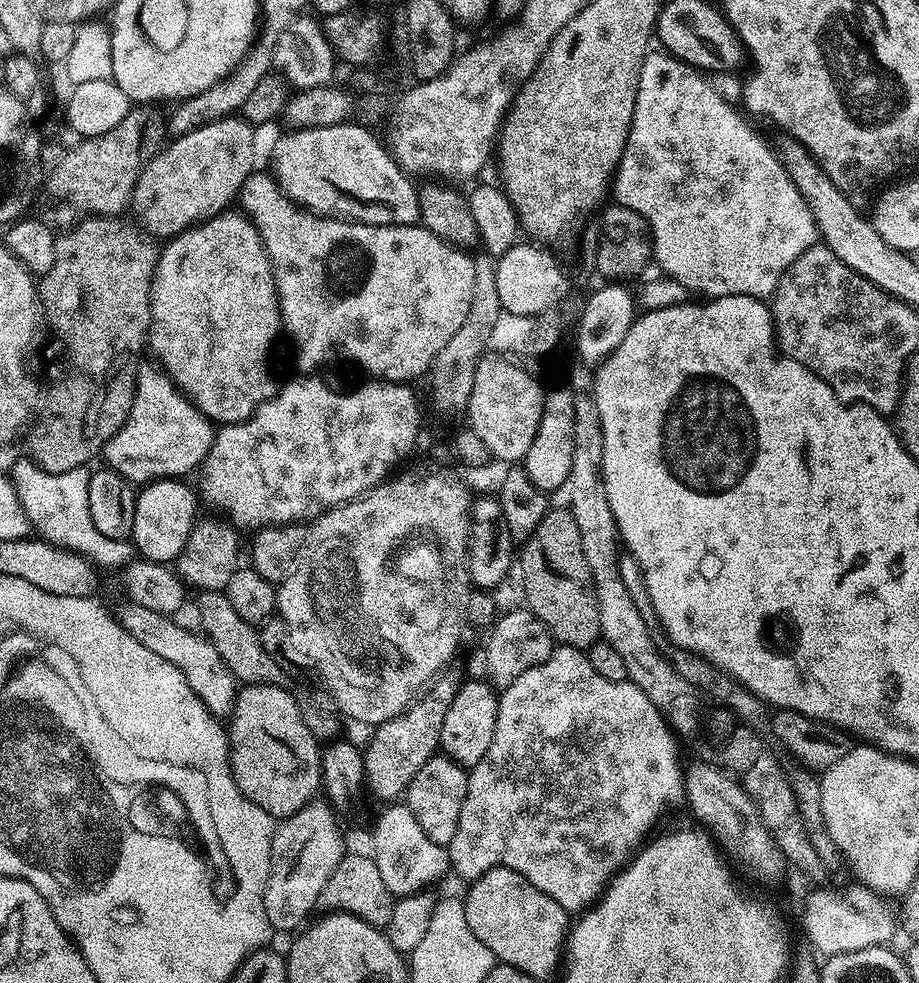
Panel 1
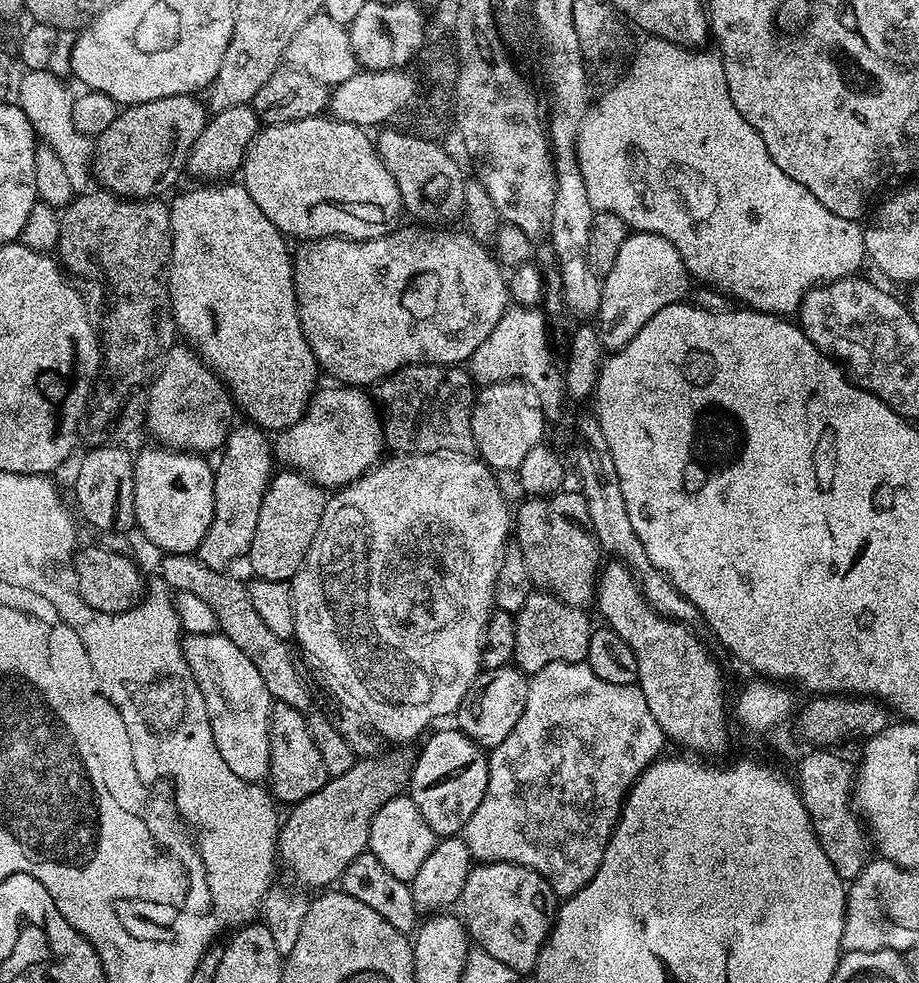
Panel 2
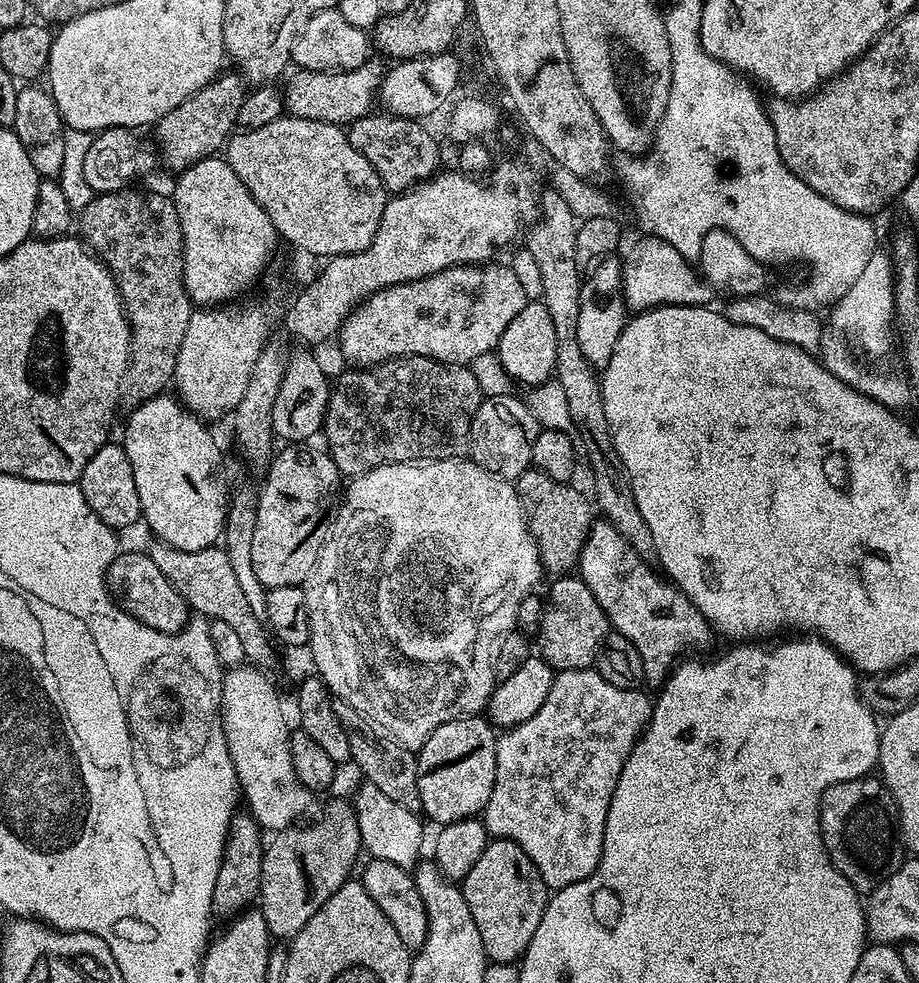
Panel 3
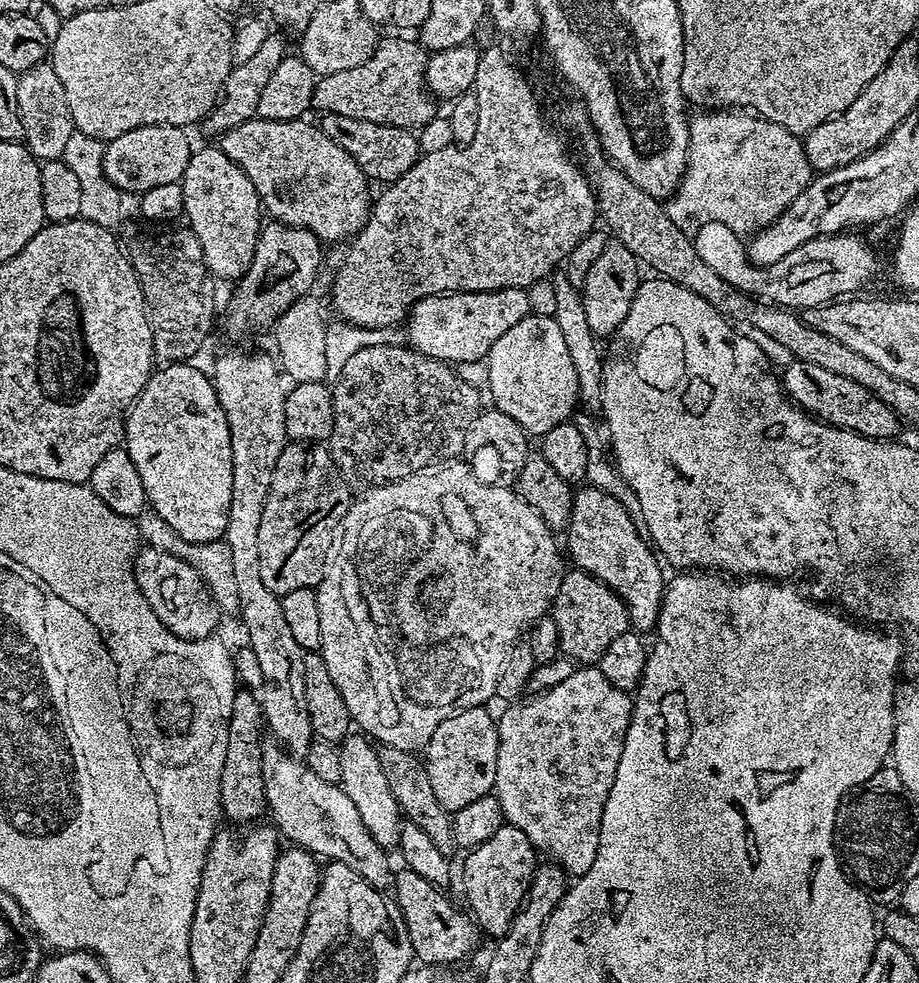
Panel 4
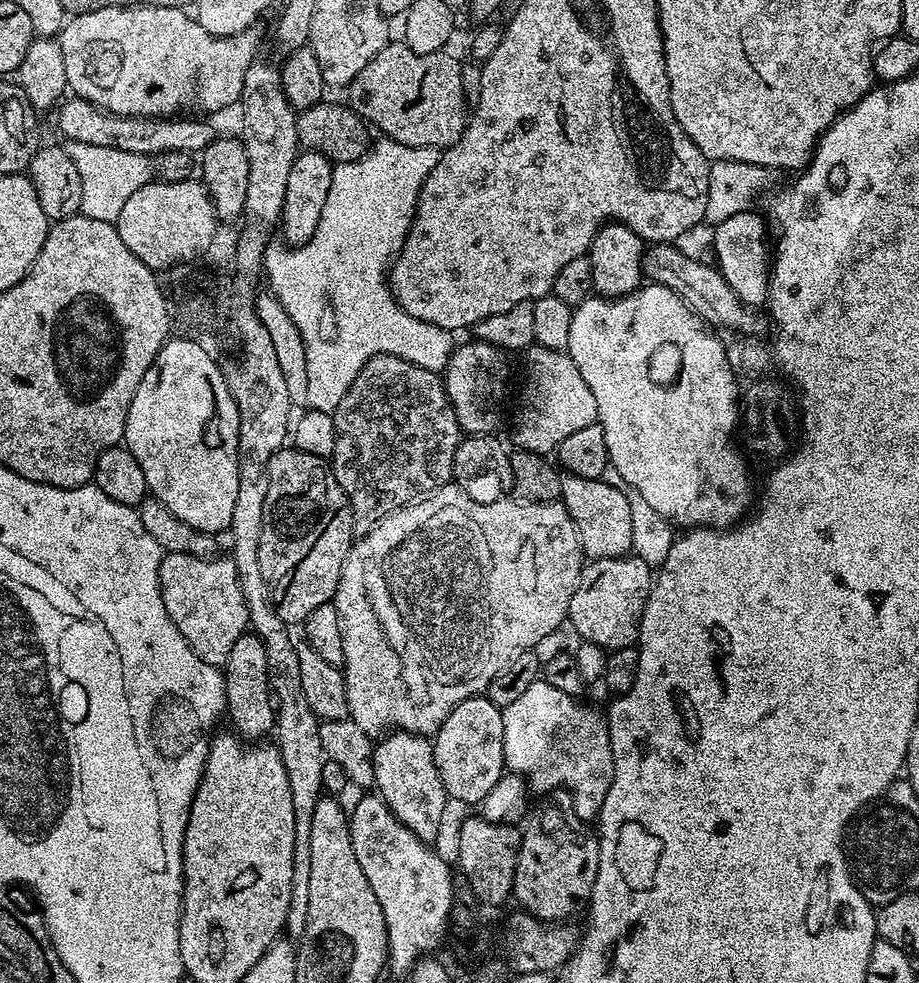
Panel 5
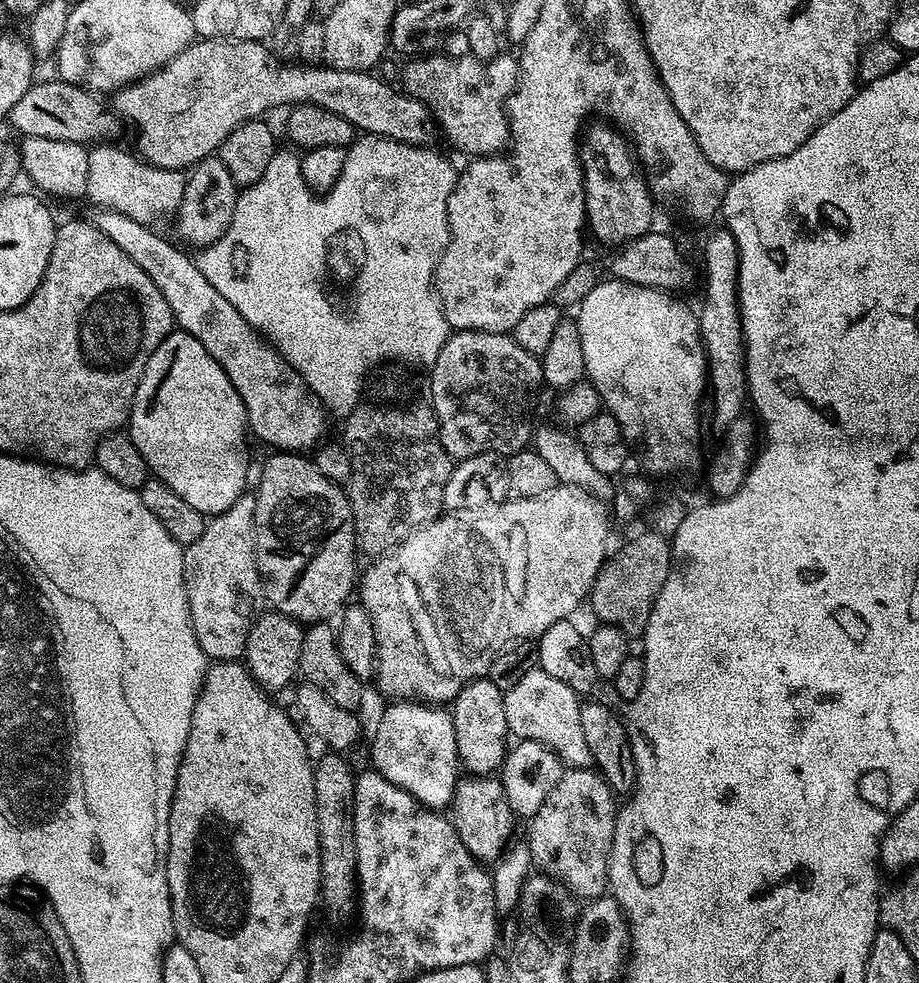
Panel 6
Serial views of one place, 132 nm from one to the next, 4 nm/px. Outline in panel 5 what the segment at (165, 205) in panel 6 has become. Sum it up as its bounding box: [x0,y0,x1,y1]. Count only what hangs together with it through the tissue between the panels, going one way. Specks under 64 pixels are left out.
[63,140,154,224]

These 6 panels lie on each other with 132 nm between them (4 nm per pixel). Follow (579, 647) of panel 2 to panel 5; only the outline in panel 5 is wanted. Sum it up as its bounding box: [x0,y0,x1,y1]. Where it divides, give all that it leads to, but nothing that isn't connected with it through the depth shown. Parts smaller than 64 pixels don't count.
[567,554,654,650]

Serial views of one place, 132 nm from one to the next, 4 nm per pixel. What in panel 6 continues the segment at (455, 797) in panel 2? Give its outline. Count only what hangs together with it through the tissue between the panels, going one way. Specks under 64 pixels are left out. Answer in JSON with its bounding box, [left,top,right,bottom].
[450,678,510,776]

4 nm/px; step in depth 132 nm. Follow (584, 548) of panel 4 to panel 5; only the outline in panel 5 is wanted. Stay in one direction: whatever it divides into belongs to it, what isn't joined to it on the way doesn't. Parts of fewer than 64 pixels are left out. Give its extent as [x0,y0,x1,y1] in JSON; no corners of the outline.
[560,474,632,560]

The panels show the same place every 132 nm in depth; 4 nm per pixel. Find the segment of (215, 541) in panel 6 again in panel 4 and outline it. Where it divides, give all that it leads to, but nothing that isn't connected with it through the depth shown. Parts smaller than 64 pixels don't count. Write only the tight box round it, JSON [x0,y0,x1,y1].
[134,546,218,640]

